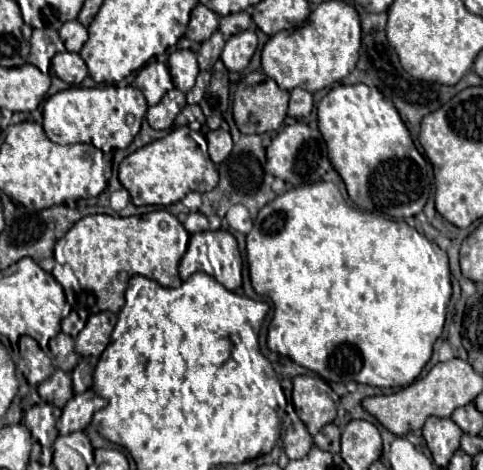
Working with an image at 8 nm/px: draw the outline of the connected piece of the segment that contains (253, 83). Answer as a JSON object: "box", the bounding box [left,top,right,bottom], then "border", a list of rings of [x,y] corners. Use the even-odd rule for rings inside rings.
{"box":[232,71,290,133],"border":[[[262,71],[248,73],[238,83],[236,93],[234,93],[234,101],[232,101],[232,113],[234,113],[236,127],[240,129],[240,133],[270,133],[270,131],[276,131],[286,117],[288,99],[290,99],[290,93],[280,89],[276,85],[276,81],[270,79],[268,75],[264,75]]]}

